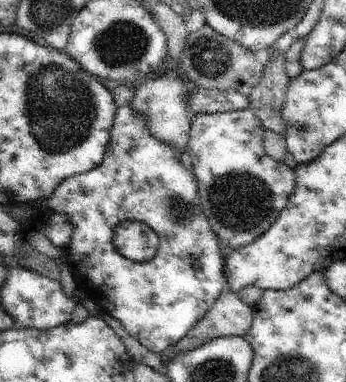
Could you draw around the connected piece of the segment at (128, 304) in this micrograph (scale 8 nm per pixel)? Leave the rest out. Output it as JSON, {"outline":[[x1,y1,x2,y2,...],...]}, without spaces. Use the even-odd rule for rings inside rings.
{"outline":[[130,102,130,104,124,104,124,106,118,107,118,110,116,111,114,126,112,126,112,132,110,133,110,142,108,142,108,146,106,146,106,154,104,154,102,162,88,172,62,180,60,186,56,186,54,192,43,200,43,203,46,204,46,208,50,209,51,214,64,214,64,216,68,218,68,224,72,226,72,236,70,236,70,242,68,242,64,254,67,257,67,264,70,268,70,273,74,278,74,282,76,280,76,286,78,284,78,276,90,277,92,279,90,284,92,287,92,295,98,304,98,308,102,310,102,313,107,313,119,320,130,336,138,339,140,344,146,345,152,352,160,353,163,350,166,350,169,345,174,345,179,340,184,339,186,334,190,332,190,329,194,328,194,325,204,318,206,312,209,312,214,302,216,302,218,294,220,294,222,290,225,290,229,284,225,271,226,259,223,250,220,249,221,241,218,239,217,234,214,234,209,220,206,218,204,212,202,212,198,191,199,184,194,174,194,170,192,170,187,163,186,154,176,154,174,148,172,148,170,144,164,144,162,140,158,140,156,136,152,136,152,134,148,132,148,128,146,128,146,118,140,116,140,112,132,110,132,102],[124,220,146,223,154,230,154,232,156,232,159,238,159,247,152,260,134,262,128,258,124,258,124,256,114,248,114,230,116,230,116,226,118,226,120,222,124,222]]}

